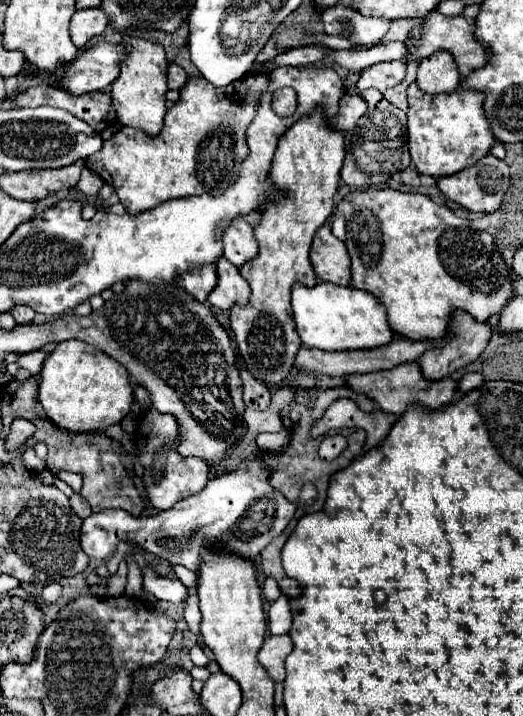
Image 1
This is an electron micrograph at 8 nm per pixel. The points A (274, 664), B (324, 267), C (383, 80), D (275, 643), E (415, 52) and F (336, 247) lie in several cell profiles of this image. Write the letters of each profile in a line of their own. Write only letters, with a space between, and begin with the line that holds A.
A D
B F
C
E

